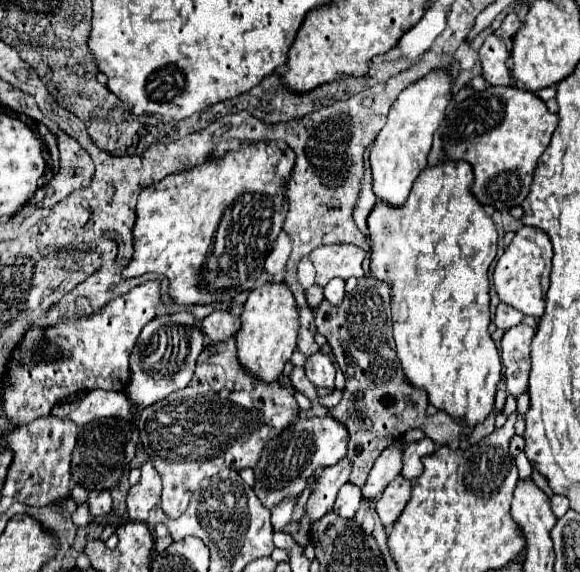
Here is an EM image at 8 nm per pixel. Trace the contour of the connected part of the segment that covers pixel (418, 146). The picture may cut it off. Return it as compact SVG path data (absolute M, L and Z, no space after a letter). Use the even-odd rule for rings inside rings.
M436 69L430 71L426 77L418 79L416 83L408 85L398 99L394 101L390 113L388 113L388 121L384 125L384 129L380 131L380 135L376 137L372 149L370 149L370 167L372 167L372 191L376 193L378 199L390 203L390 205L402 205L408 199L408 193L418 177L418 173L426 167L426 159L432 147L432 135L438 129L438 125L444 121L446 117L446 107L448 101L452 97L452 75L450 69Z

